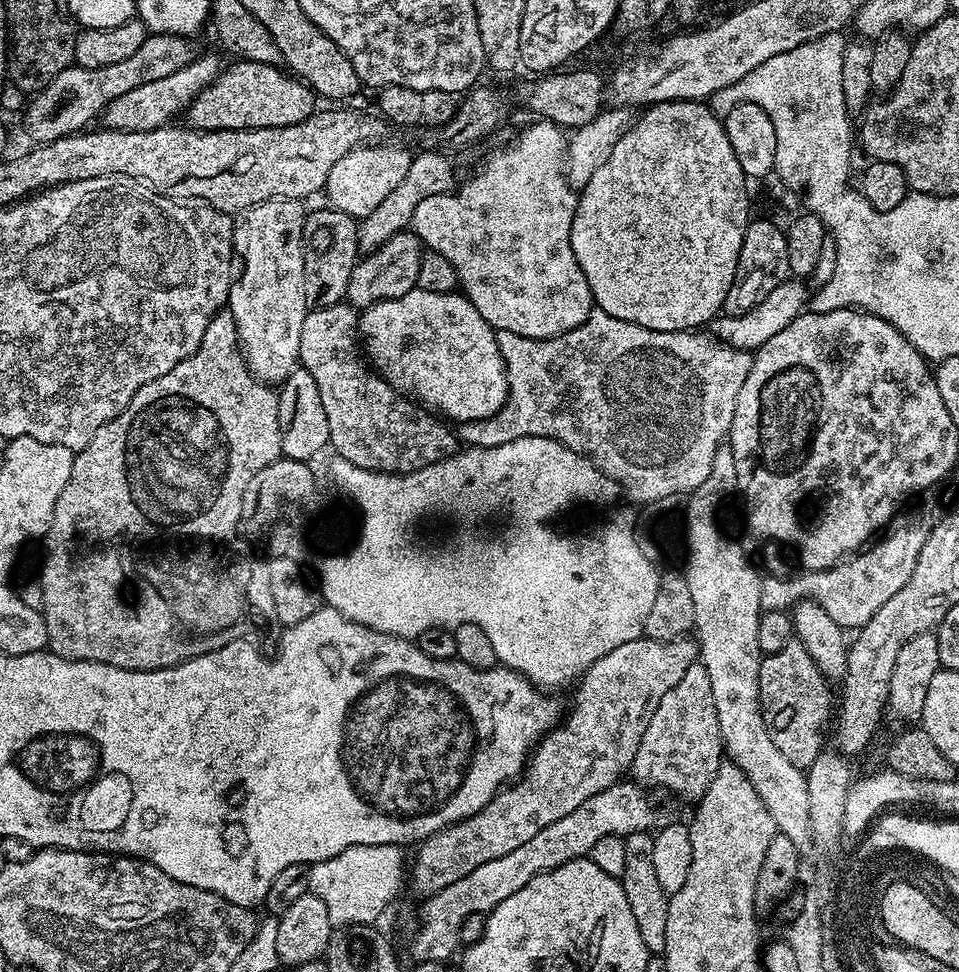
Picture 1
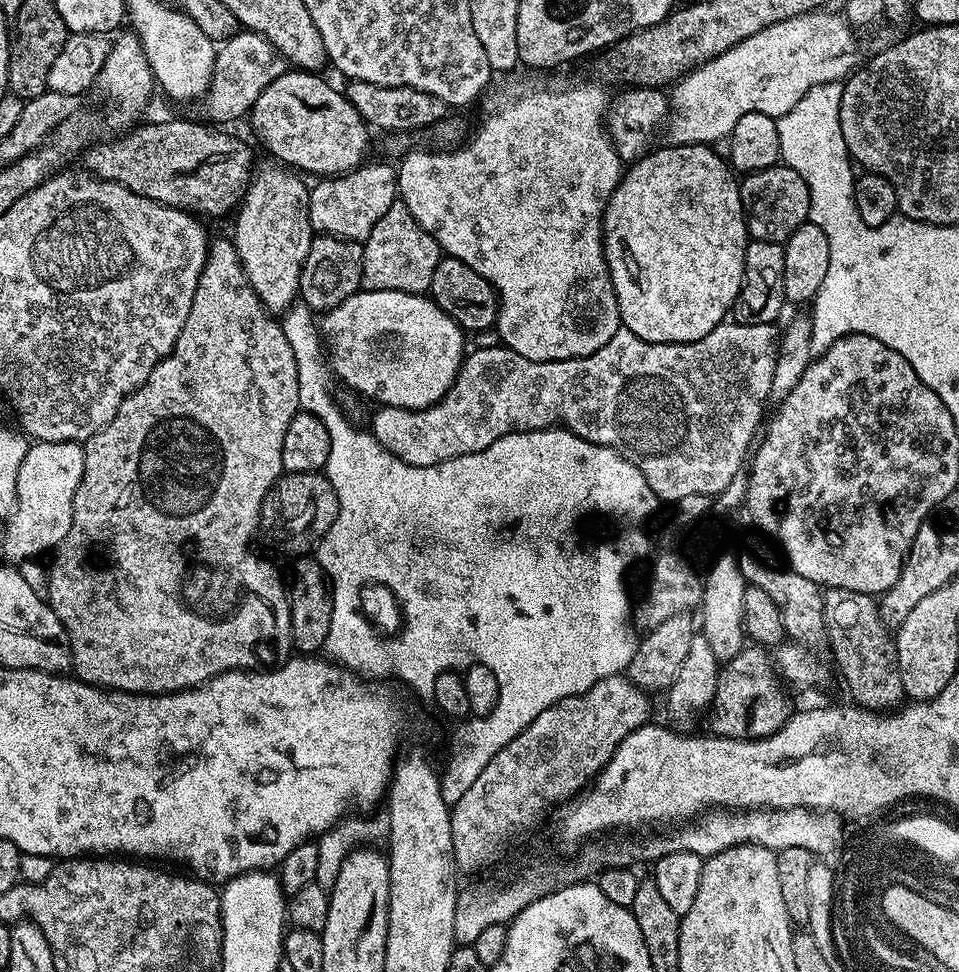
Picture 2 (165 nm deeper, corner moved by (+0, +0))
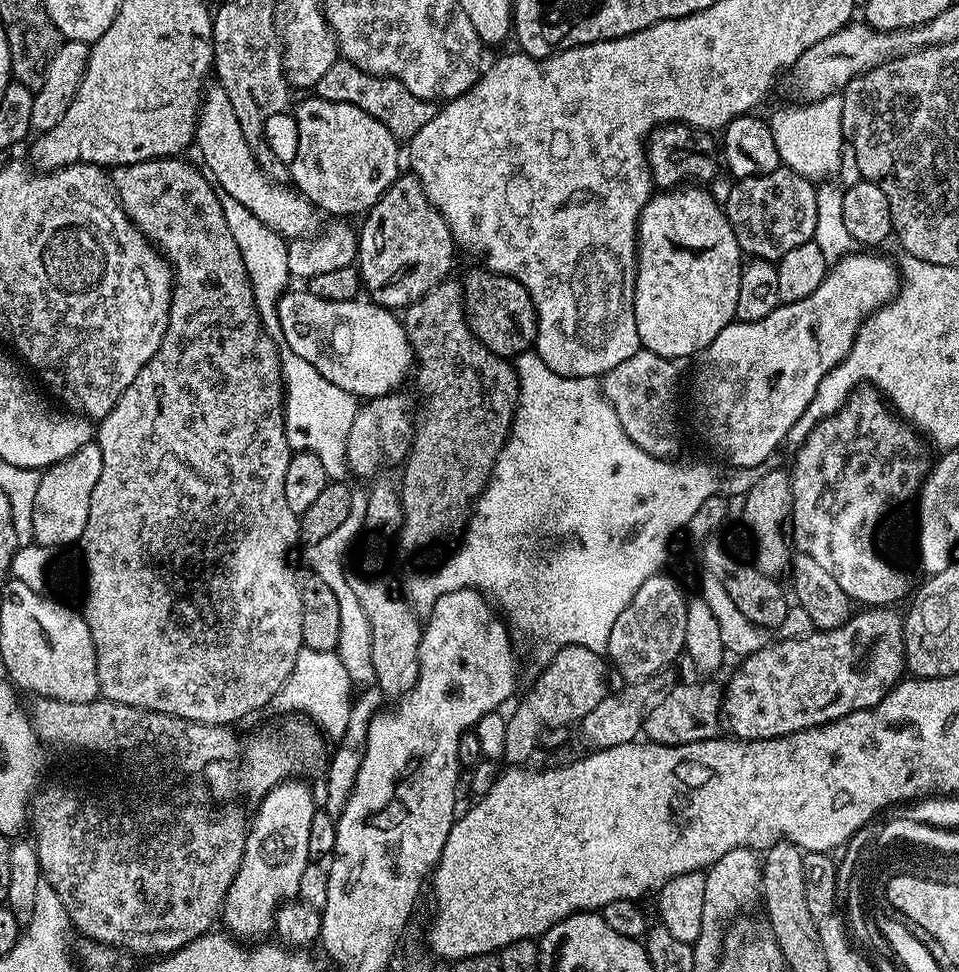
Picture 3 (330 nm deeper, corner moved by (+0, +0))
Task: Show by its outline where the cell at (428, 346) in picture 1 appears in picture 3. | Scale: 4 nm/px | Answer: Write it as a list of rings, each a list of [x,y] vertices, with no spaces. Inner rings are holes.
[[[289,290],[280,297],[276,307],[276,322],[278,332],[284,335],[284,344],[298,358],[306,358],[322,378],[334,382],[334,386],[342,386],[357,398],[371,398],[386,396],[401,387],[404,379],[409,379],[414,368],[412,347],[404,329],[404,321],[391,308],[383,308],[380,304],[373,304],[364,298],[347,300],[346,302],[330,302],[326,298],[318,298],[307,290],[295,292]]]

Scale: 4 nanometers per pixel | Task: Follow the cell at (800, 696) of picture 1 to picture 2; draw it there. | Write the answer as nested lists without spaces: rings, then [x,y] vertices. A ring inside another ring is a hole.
[[[763,647],[741,648],[734,658],[723,661],[710,709],[711,731],[731,740],[761,740],[774,734],[790,715],[788,696],[784,690],[786,688],[777,673],[773,657]]]

